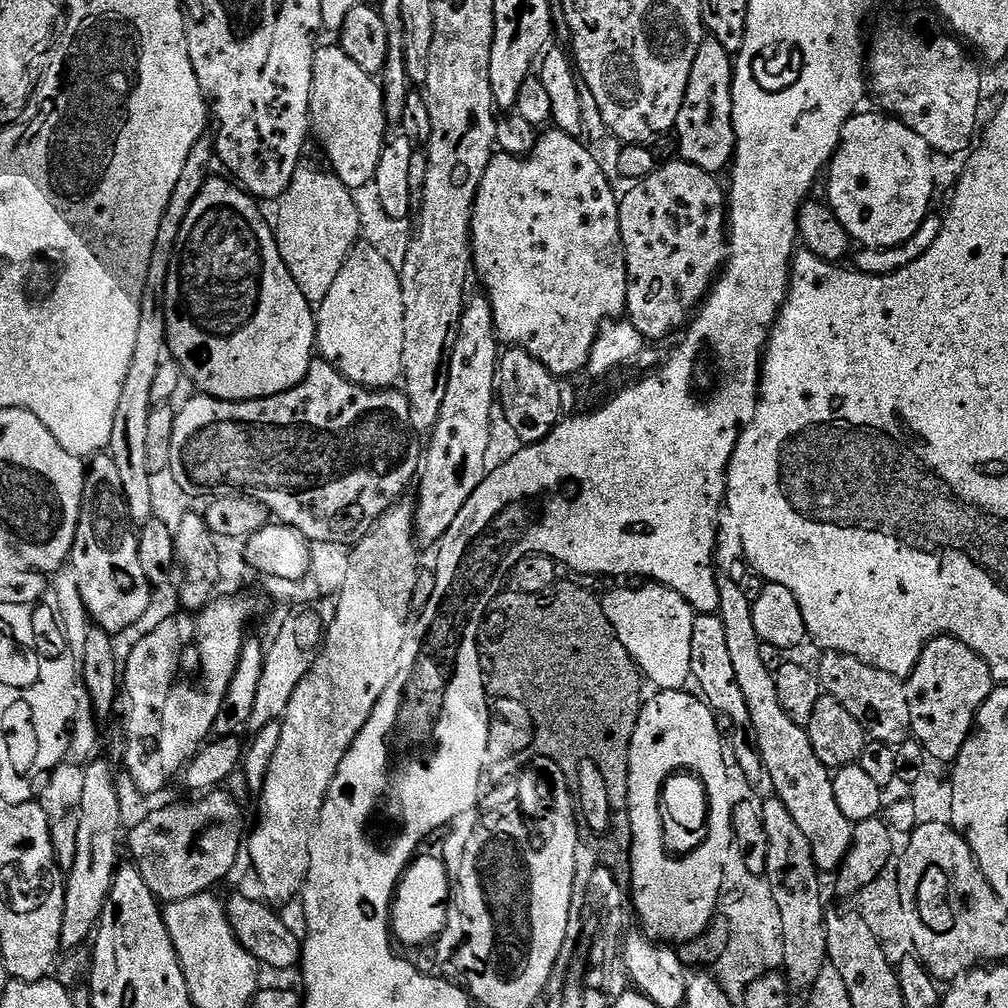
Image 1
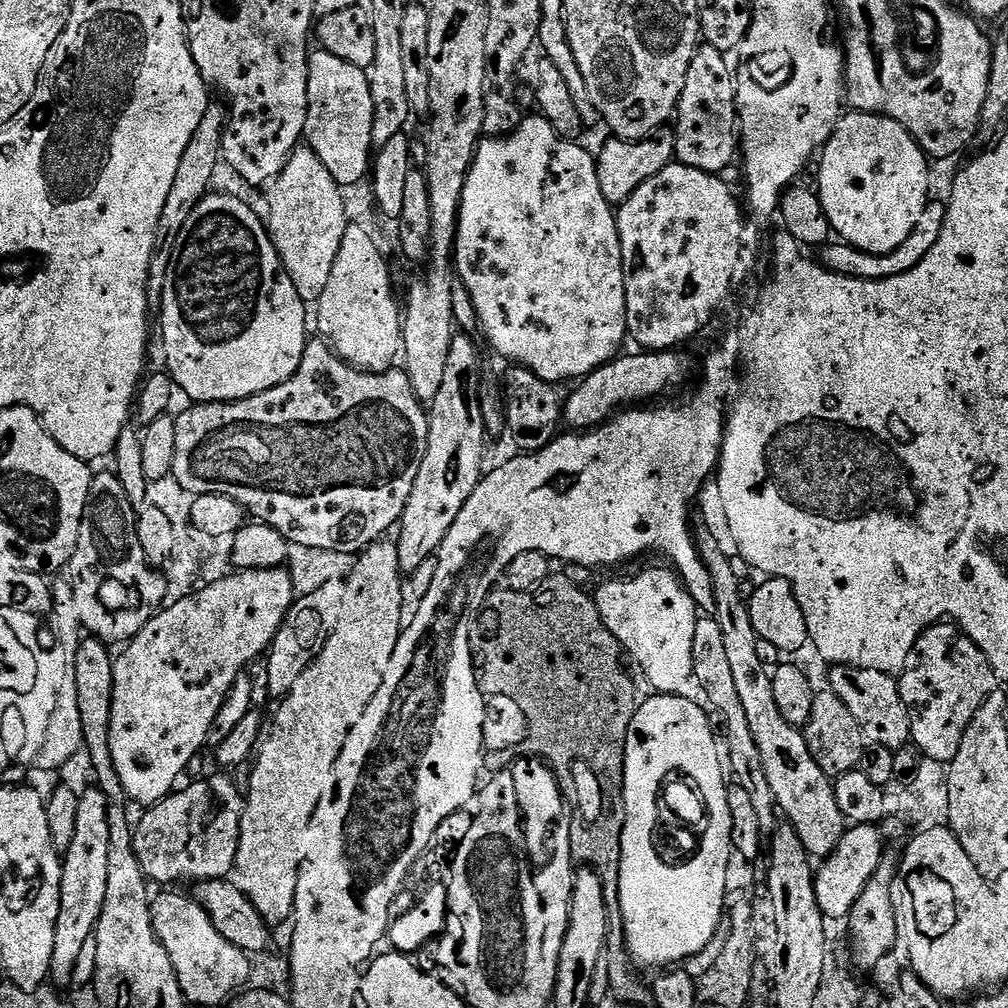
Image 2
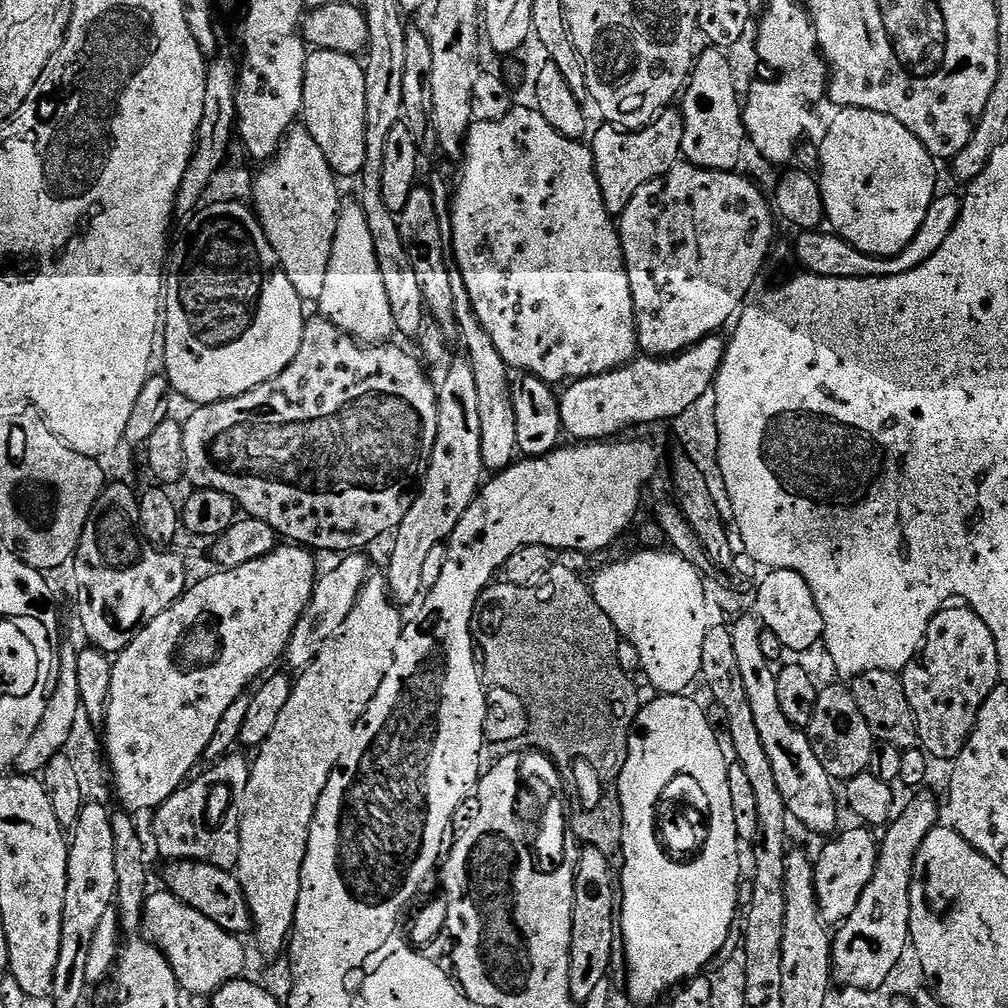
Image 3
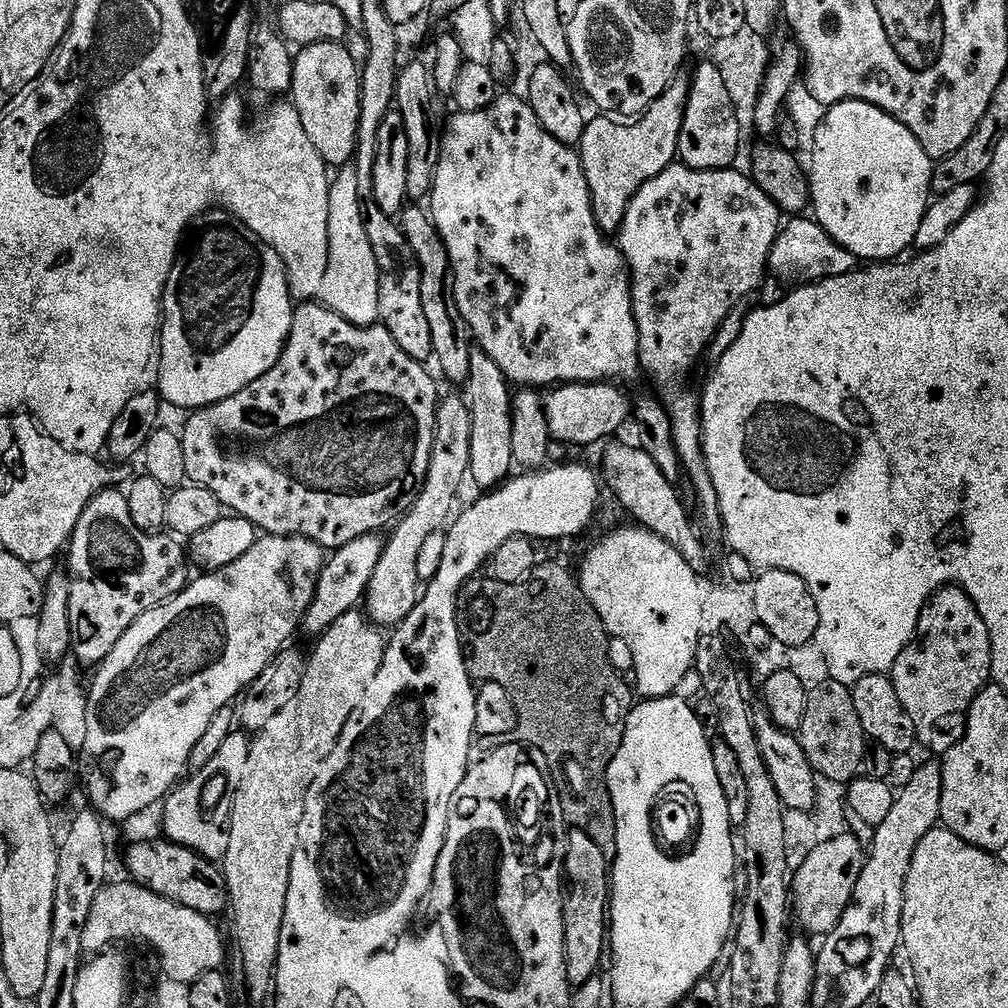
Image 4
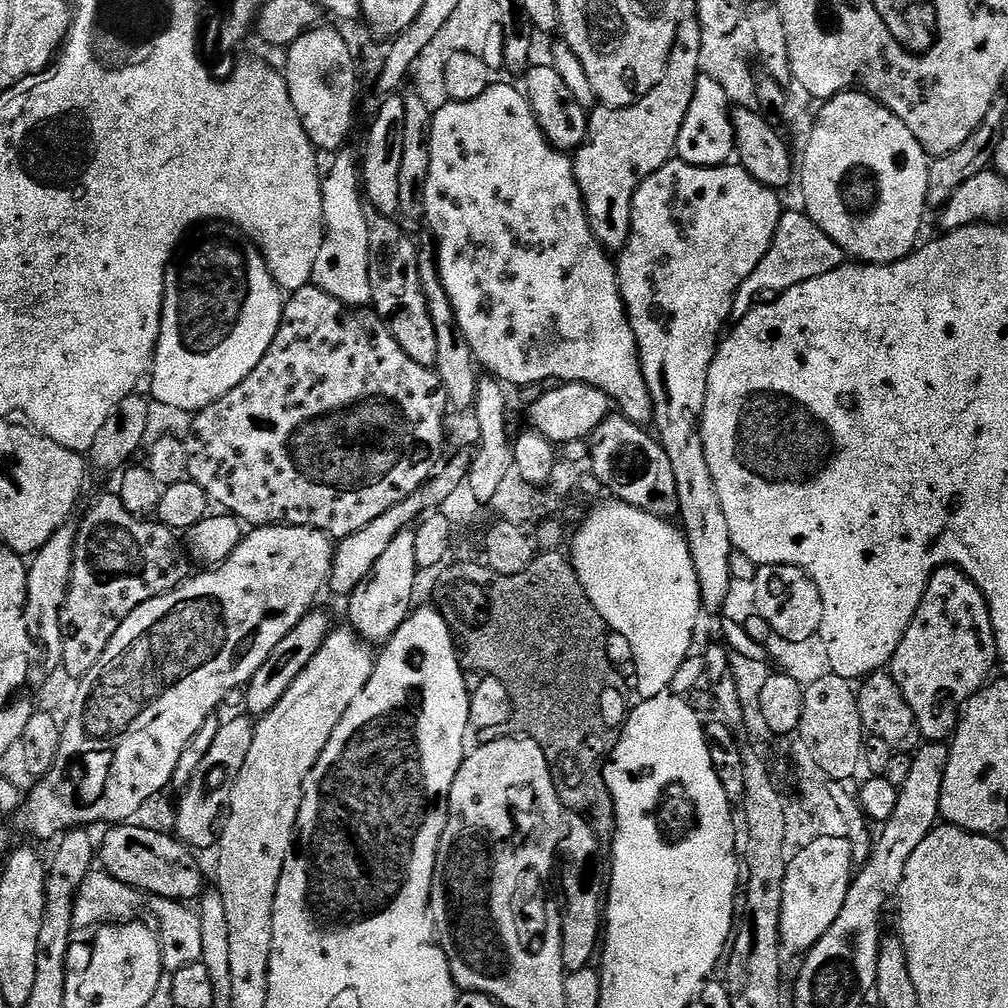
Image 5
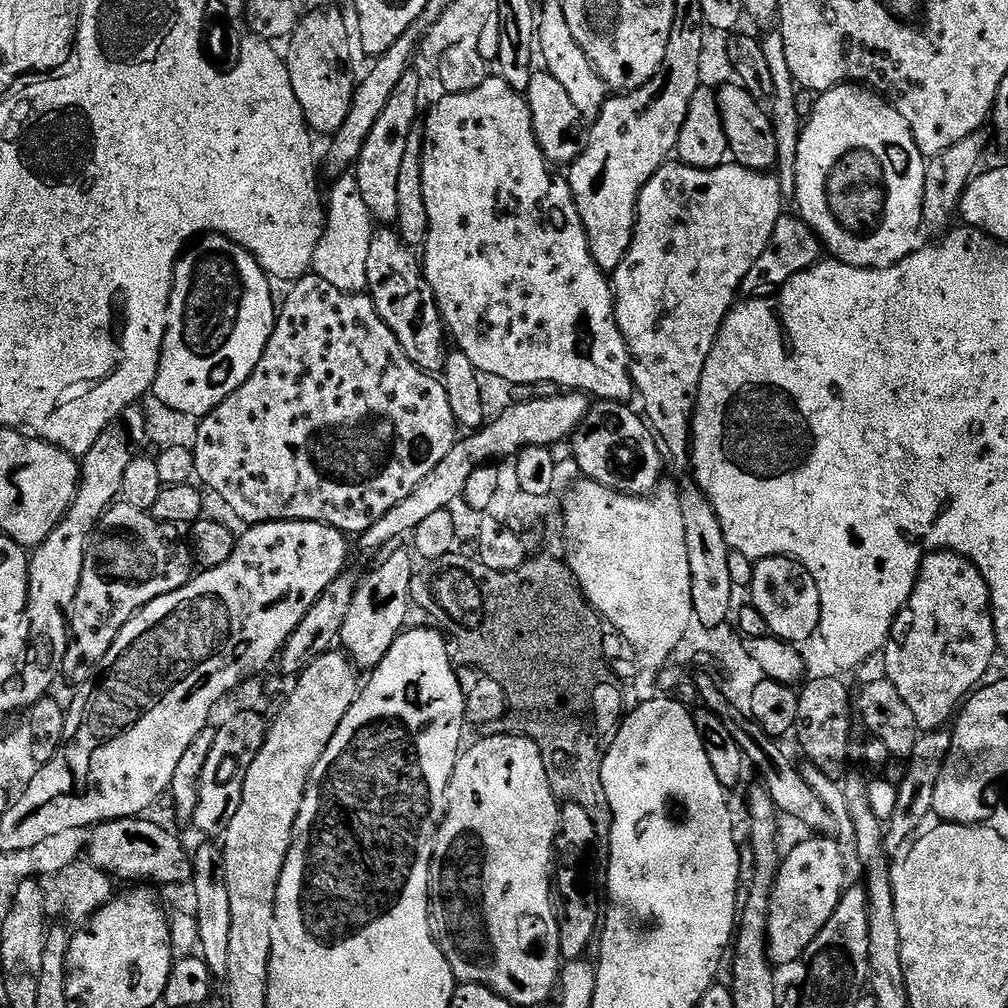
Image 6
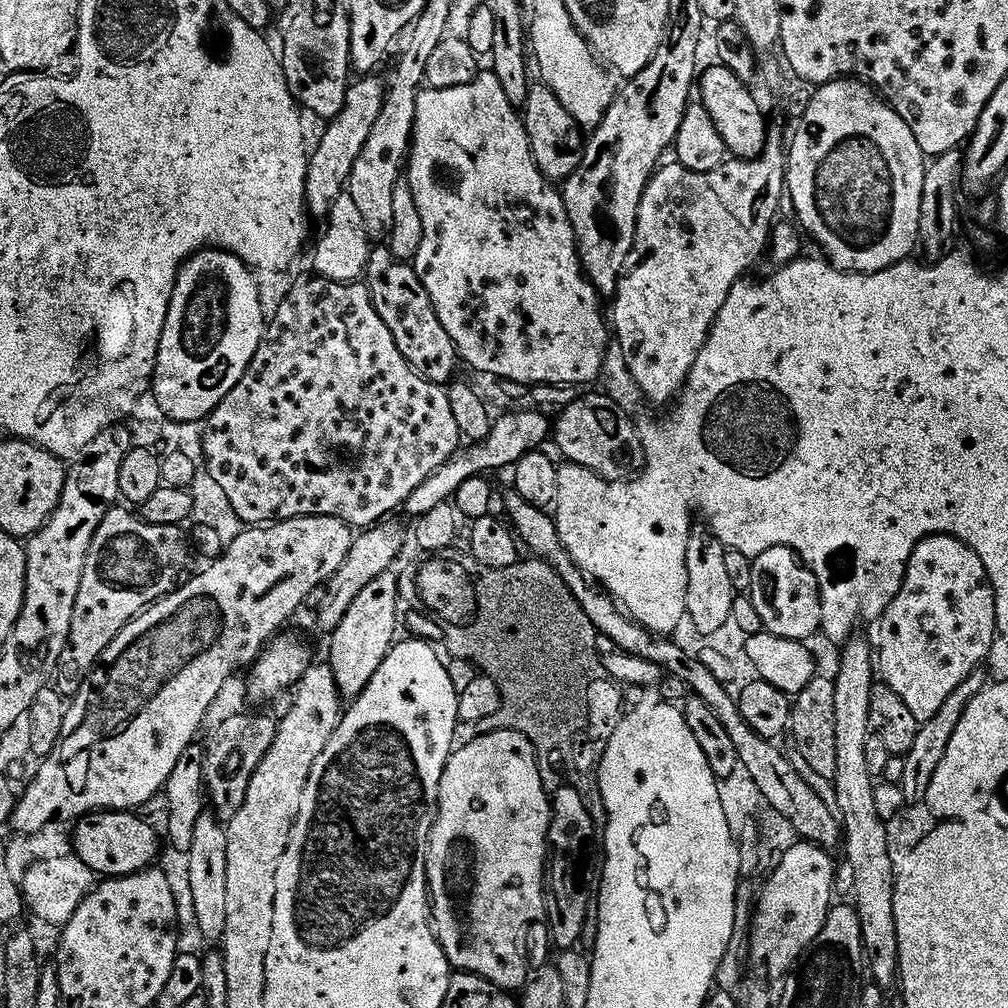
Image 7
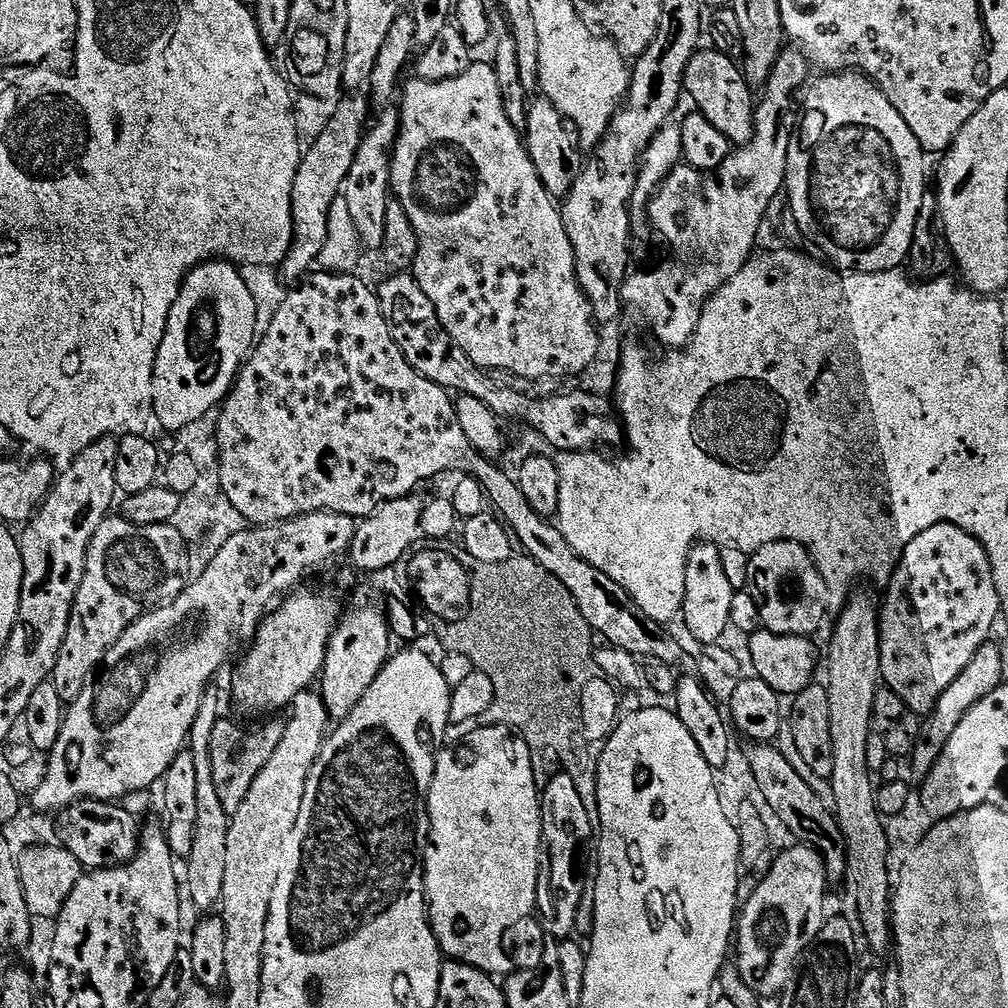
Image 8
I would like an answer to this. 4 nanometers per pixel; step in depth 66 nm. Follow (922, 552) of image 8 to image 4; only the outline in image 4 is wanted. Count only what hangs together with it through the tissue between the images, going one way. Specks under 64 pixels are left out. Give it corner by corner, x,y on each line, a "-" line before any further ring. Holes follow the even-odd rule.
955,586
942,588
928,601
920,615
916,637
908,643
906,650
902,650
902,654
898,654
898,662
894,662
890,679
894,690
898,690
902,706
906,706
906,714
910,714
914,722
919,747
947,754
964,737
964,731
968,728
968,707
992,680
990,630
986,622
982,622
982,614
978,614
964,589

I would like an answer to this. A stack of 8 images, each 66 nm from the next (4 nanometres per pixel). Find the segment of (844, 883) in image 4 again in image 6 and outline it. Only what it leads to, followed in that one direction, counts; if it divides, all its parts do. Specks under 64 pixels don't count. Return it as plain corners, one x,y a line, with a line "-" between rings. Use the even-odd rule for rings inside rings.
832,838
800,840
780,860
780,872
772,887
768,911
768,958
773,965
795,965
822,926
830,922
830,914
834,914
844,892
842,872
842,856
838,843

